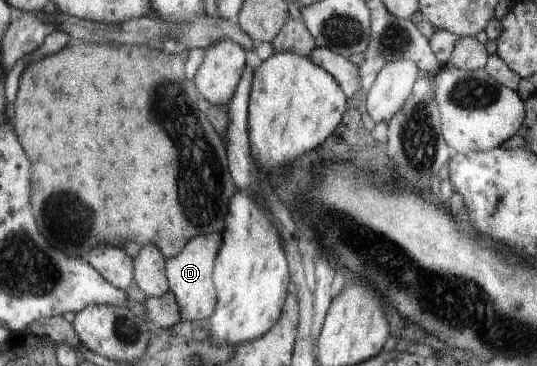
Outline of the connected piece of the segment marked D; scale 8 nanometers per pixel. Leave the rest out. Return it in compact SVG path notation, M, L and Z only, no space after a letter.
M210 234L210 236L198 236L189 241L184 252L166 260L166 274L169 275L169 291L177 298L181 307L182 321L206 320L216 310L217 292L212 278L214 260L220 247L222 236Z

